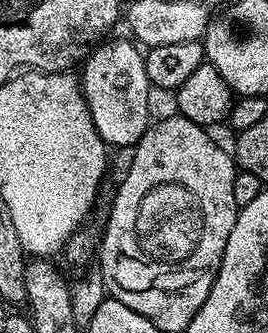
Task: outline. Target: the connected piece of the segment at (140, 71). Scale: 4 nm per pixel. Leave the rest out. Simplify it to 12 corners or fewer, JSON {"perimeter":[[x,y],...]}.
{"perimeter":[[131,40],[97,44],[78,80],[109,146],[149,127],[152,88]]}

